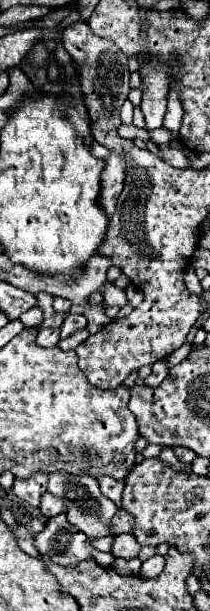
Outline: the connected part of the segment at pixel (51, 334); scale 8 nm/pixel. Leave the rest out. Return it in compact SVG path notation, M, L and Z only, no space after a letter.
M41 328L37 334L37 344L41 346L57 346L59 342L59 328Z

